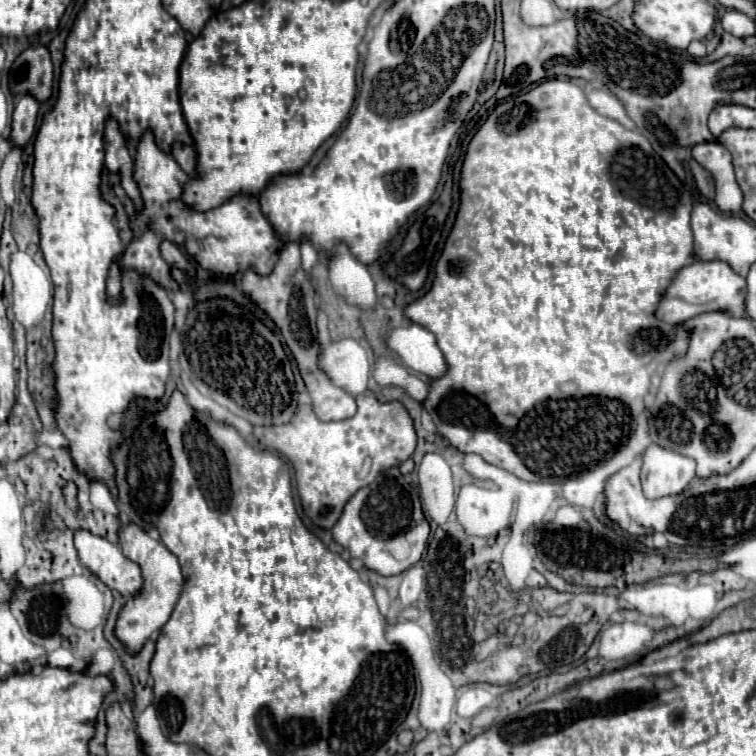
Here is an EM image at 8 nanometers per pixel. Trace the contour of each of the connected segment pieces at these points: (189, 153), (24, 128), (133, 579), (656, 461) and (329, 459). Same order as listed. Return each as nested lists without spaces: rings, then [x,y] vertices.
[[[175,142],[171,146],[171,156],[183,168],[183,172],[187,172],[189,176],[195,176],[195,160],[197,160],[197,154],[195,154],[193,146],[183,144],[183,142]]]
[[[21,96],[17,100],[15,112],[13,112],[13,124],[11,124],[11,142],[15,148],[25,148],[35,132],[39,104],[31,96]]]
[[[79,530],[75,532],[75,548],[79,552],[79,560],[83,562],[83,566],[87,566],[111,590],[117,590],[127,600],[141,592],[141,568],[133,560],[125,558],[117,544],[93,536],[87,530]]]
[[[651,444],[643,456],[641,484],[647,498],[663,498],[683,492],[695,478],[695,464],[679,452]]]
[[[365,390],[363,394],[357,396],[357,412],[355,416],[347,420],[321,422],[313,414],[311,406],[299,406],[291,422],[281,424],[281,426],[253,426],[253,436],[265,448],[277,450],[283,456],[287,456],[287,460],[293,464],[295,474],[297,474],[297,490],[299,490],[299,498],[301,498],[301,506],[305,514],[311,518],[313,524],[325,530],[333,528],[333,524],[339,520],[343,512],[343,506],[359,488],[371,484],[381,472],[393,466],[401,466],[413,454],[415,444],[417,444],[413,420],[409,418],[407,410],[399,402],[381,404],[371,390]]]

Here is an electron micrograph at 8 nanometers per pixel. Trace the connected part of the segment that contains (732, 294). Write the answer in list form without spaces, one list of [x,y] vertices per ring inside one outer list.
[[[697,260],[677,272],[677,276],[669,284],[669,288],[657,308],[657,318],[661,318],[669,324],[685,322],[703,312],[727,312],[733,318],[741,318],[741,316],[745,316],[745,298],[747,298],[747,282],[743,276],[733,272],[733,268],[727,262]]]

